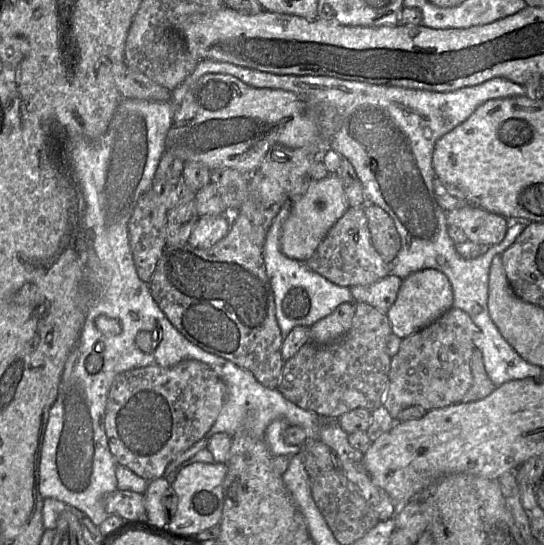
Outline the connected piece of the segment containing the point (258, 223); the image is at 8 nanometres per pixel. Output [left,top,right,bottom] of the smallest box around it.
[148,144,320,388]

